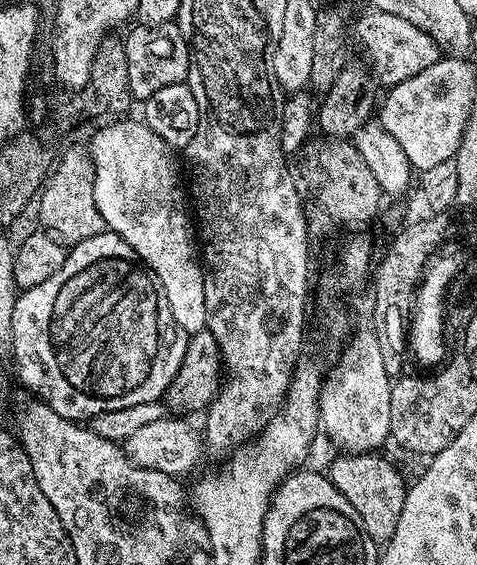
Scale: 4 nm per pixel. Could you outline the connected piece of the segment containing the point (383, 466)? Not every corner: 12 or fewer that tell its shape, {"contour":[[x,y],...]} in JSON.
{"contour":[[377,453],[338,454],[332,485],[364,532],[390,541],[407,479]]}

